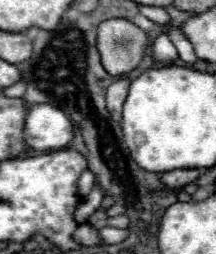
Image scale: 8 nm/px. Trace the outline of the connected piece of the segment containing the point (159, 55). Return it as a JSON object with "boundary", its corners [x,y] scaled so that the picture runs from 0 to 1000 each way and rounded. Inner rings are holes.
{"boundary":[[[731,138],[713,154],[713,232],[722,240],[750,240],[750,248],[806,248],[824,232],[824,209],[815,209],[815,185],[796,177],[796,161],[778,154],[778,138]]]}

